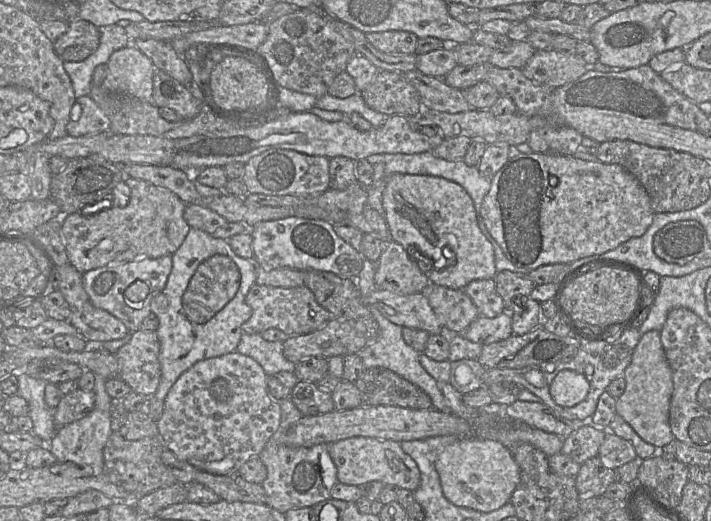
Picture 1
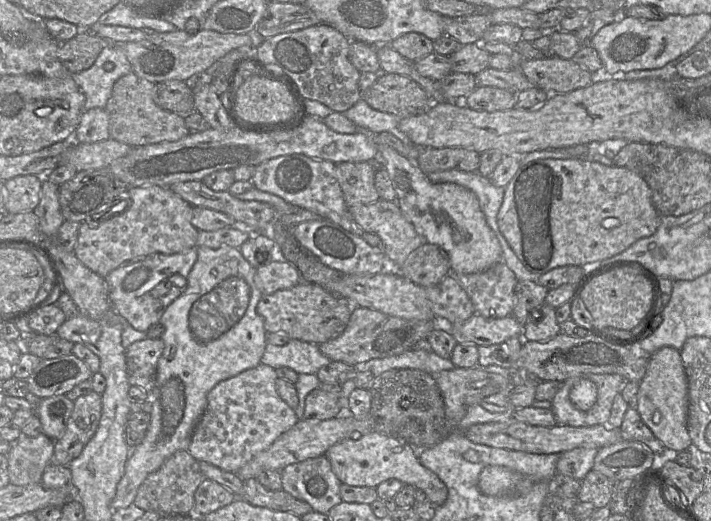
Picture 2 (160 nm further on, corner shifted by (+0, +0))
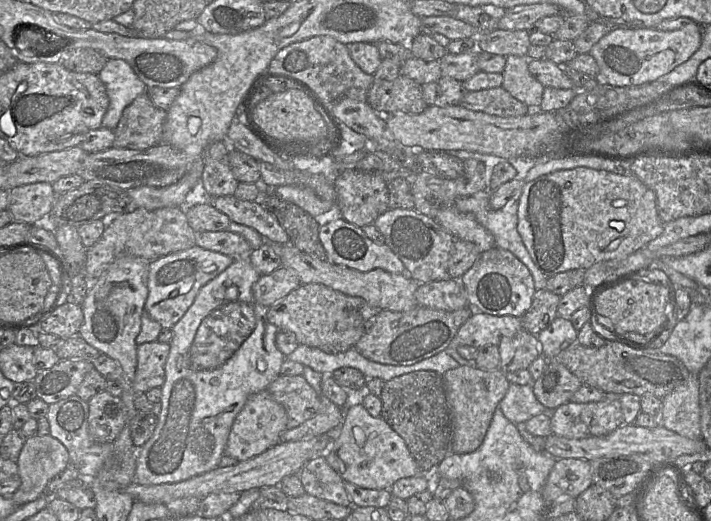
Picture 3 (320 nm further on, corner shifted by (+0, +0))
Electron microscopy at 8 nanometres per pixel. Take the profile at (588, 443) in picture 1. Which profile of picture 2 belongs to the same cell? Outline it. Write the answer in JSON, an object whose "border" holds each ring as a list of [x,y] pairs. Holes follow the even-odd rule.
{"border":[[[579,447],[560,454],[556,464],[556,473],[582,481],[593,469],[598,449]]]}

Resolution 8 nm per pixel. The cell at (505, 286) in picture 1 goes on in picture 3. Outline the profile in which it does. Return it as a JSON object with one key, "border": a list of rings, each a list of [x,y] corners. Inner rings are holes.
{"border":[[[536,290],[528,311],[521,317],[522,327],[537,335],[558,316],[559,295],[547,290]]]}

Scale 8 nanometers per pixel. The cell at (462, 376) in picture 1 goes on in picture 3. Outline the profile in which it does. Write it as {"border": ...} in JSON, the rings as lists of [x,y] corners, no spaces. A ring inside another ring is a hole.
{"border":[[[510,383],[498,407],[513,424],[525,423],[530,418],[543,413],[551,418],[551,413],[548,413],[547,408],[536,398],[532,384]]]}

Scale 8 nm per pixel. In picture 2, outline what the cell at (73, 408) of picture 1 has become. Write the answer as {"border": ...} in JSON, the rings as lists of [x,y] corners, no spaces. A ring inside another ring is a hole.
{"border":[[[95,391],[74,401],[63,436],[55,441],[52,463],[68,466],[95,434],[102,412],[102,394]]]}

